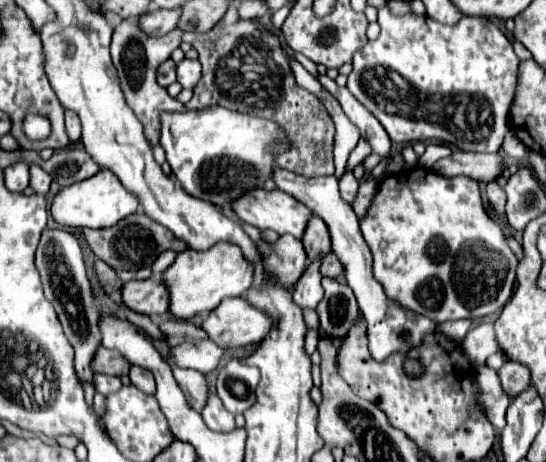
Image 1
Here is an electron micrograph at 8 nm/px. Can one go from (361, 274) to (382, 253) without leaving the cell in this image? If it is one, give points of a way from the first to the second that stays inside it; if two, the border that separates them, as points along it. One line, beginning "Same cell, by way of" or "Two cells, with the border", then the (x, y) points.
Two cells, with the border (360, 220), (359, 225), (362, 236), (372, 253), (375, 279), (383, 285), (387, 297), (396, 301), (407, 311), (425, 315), (425, 317), (430, 319)

